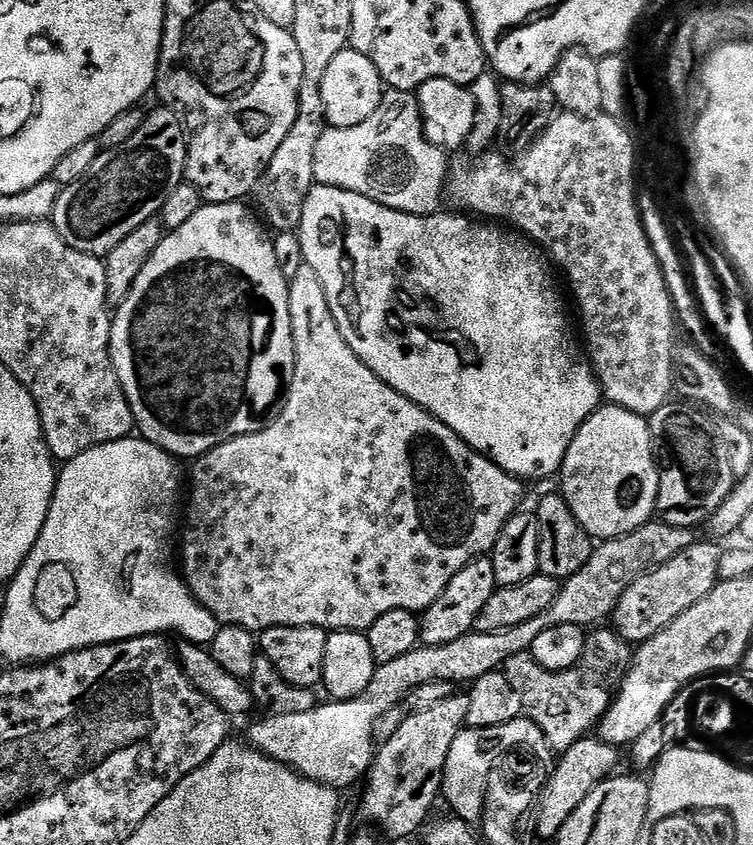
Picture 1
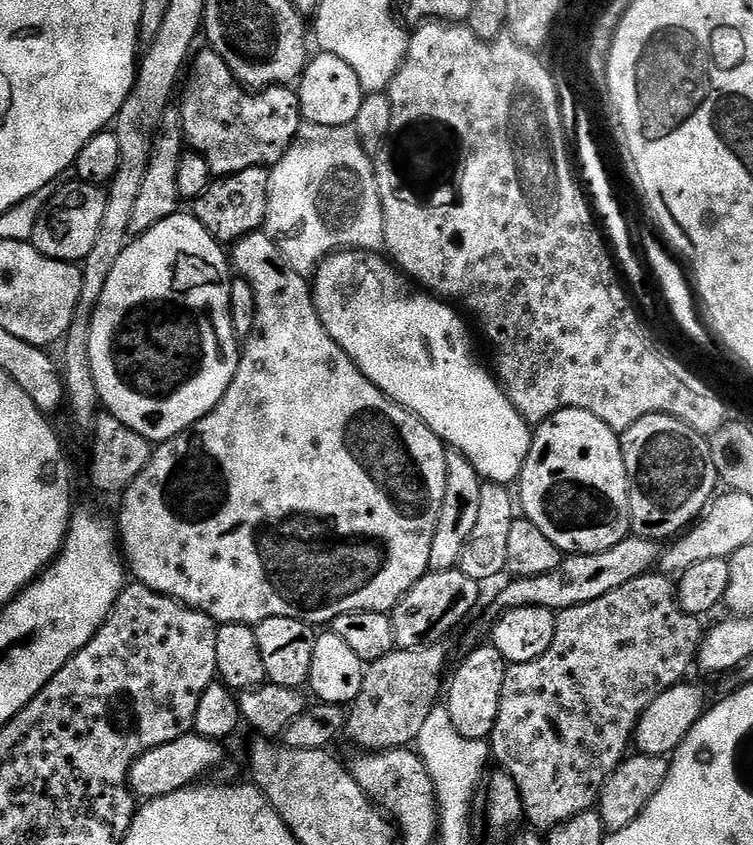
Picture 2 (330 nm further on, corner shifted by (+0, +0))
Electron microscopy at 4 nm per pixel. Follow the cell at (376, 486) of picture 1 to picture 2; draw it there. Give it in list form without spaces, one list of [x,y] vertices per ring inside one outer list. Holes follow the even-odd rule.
[[[267,231],[251,232],[231,245],[230,264],[235,275],[248,280],[254,290],[256,325],[243,345],[238,370],[218,406],[185,432],[157,443],[150,462],[146,462],[146,470],[142,470],[142,474],[138,474],[123,492],[118,523],[123,559],[139,583],[172,600],[179,600],[187,608],[206,613],[217,625],[255,626],[266,618],[294,618],[313,626],[328,626],[334,618],[347,612],[391,613],[392,607],[412,589],[414,582],[421,580],[430,570],[430,546],[446,498],[449,449],[424,420],[418,419],[401,404],[395,404],[385,392],[378,390],[378,386],[370,383],[344,353],[342,346],[330,338],[312,301],[312,284],[290,267],[286,258],[282,258]]]

